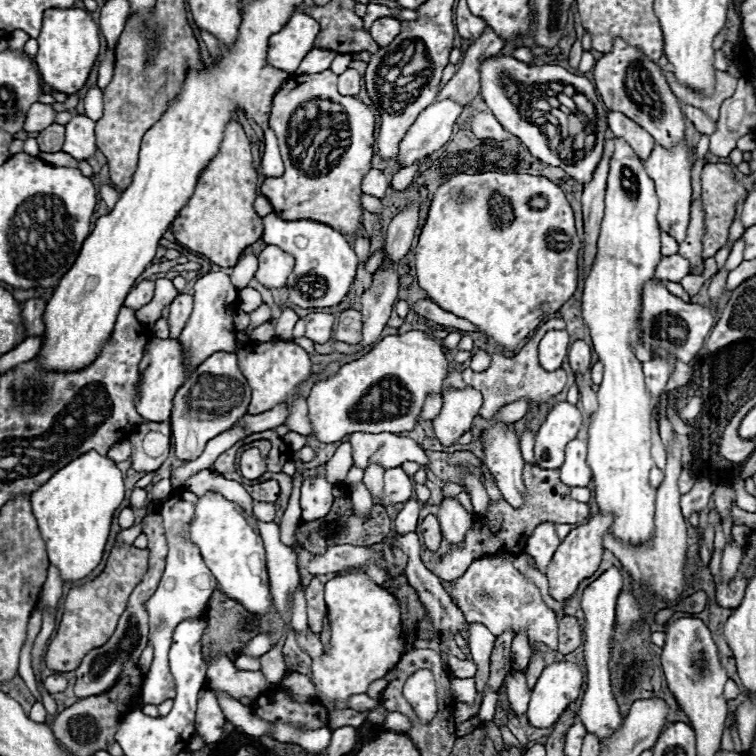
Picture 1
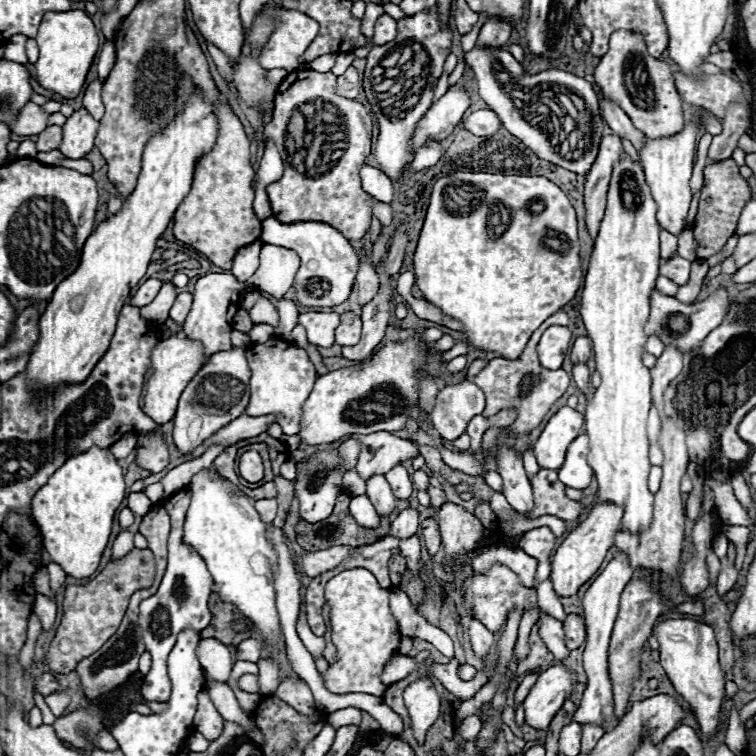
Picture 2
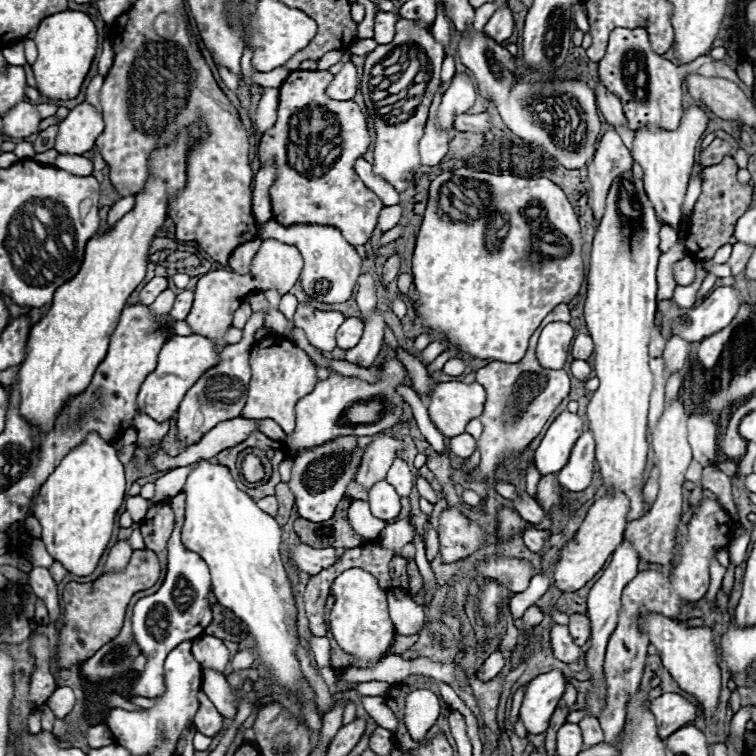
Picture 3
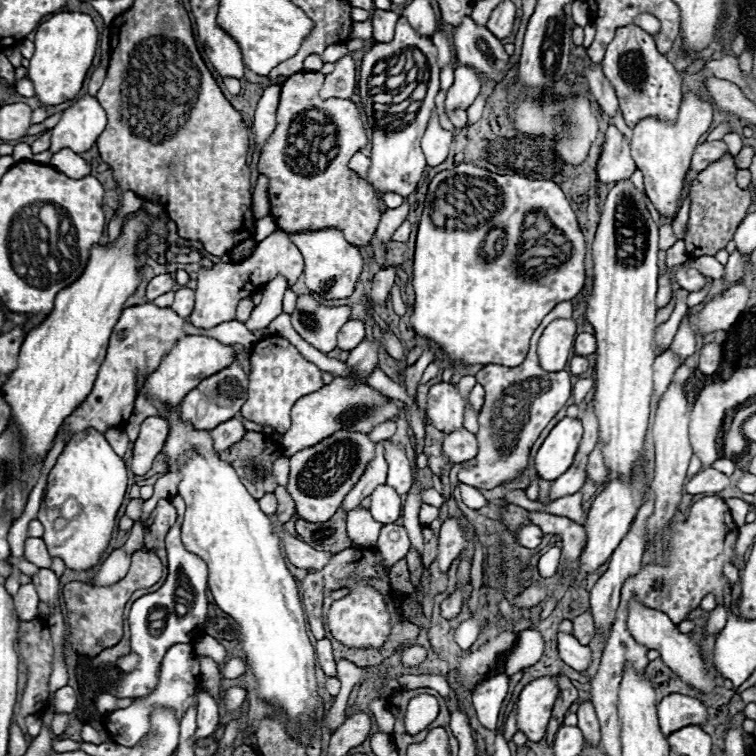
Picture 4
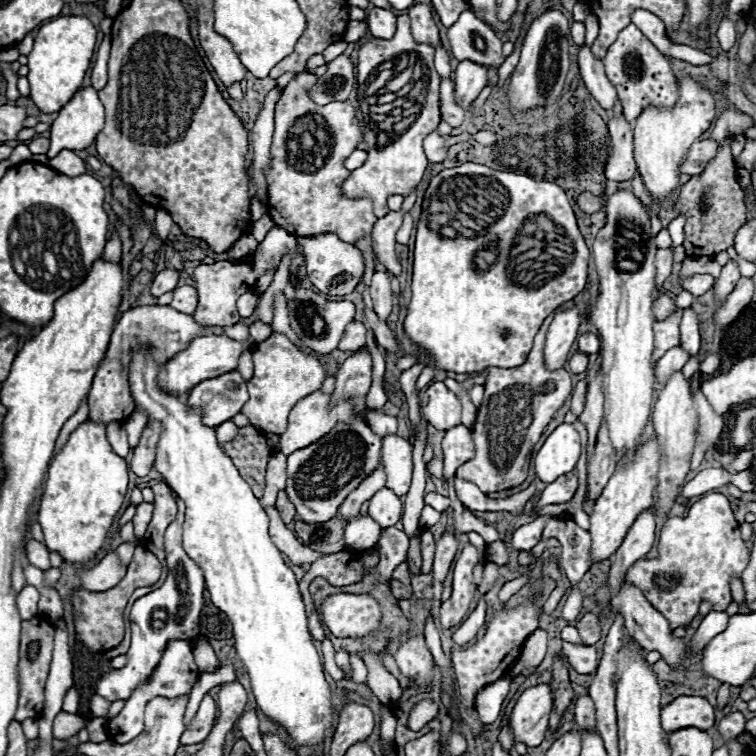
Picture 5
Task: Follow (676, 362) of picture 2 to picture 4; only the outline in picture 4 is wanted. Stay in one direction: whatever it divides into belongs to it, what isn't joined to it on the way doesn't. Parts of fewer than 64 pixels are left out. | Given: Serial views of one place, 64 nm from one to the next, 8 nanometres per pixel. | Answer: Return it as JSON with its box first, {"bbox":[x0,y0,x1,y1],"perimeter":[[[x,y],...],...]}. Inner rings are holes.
{"bbox":[670,316,698,358],"perimeter":[[[688,316],[682,320],[682,324],[680,324],[680,328],[678,328],[678,334],[674,336],[674,342],[672,342],[672,346],[670,346],[670,350],[674,350],[678,356],[682,356],[682,358],[688,358],[688,356],[692,356],[698,348],[696,348],[696,344],[698,344],[698,338],[696,338],[696,334],[692,332],[692,328],[690,328],[690,322],[688,322]]]}

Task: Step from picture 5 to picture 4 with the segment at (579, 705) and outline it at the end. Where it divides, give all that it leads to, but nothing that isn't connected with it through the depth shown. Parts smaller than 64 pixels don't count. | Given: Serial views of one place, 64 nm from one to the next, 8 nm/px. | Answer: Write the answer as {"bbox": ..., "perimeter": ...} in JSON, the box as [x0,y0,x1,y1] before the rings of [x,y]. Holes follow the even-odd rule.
{"bbox":[578,700,600,744],"perimeter":[[[584,700],[578,708],[578,728],[584,732],[586,742],[590,744],[598,744],[600,742],[600,726],[598,726],[598,718],[594,714],[594,706],[592,702]]]}

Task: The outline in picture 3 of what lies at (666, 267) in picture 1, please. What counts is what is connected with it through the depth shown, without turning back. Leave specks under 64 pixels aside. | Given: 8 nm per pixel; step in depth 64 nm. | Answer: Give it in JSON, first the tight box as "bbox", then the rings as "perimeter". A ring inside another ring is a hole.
{"bbox":[674,258,696,286],"perimeter":[[[684,258],[674,264],[674,280],[680,286],[690,286],[696,278],[696,262],[692,258]]]}

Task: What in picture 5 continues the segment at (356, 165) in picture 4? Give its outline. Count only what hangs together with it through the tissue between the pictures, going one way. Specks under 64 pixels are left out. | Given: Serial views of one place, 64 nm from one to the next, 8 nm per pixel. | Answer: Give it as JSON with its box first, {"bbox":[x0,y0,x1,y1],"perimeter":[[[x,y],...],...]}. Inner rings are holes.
{"bbox":[344,150,366,170],"perimeter":[[[354,150],[354,152],[344,160],[344,166],[346,166],[348,170],[354,170],[354,168],[362,166],[364,162],[366,162],[366,152],[364,152],[364,150]]]}

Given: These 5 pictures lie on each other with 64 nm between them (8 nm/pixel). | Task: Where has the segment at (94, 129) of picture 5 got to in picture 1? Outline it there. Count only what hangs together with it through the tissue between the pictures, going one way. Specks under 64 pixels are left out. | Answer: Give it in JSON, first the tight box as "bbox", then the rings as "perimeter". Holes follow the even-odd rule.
{"bbox":[62,114,96,160],"perimeter":[[[74,114],[66,124],[66,140],[62,152],[70,154],[76,160],[88,160],[90,156],[94,156],[94,126],[96,122],[86,114]]]}

